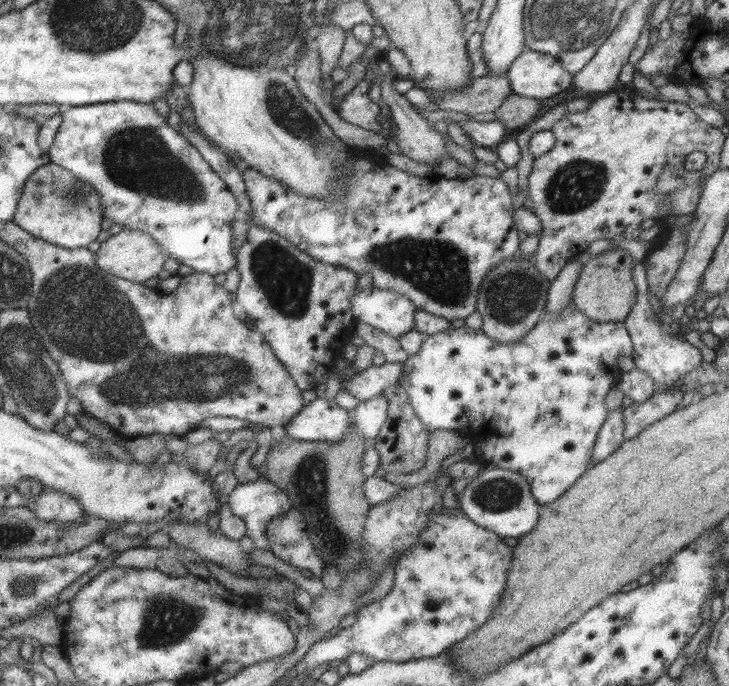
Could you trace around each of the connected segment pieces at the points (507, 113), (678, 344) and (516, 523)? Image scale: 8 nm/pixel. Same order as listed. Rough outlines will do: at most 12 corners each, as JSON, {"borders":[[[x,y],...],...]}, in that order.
{"borders":[[[515,93],[493,110],[505,128],[524,128],[541,108],[541,100]],[[633,260],[637,294],[622,320],[630,357],[654,390],[701,362],[700,350],[652,320],[646,272]],[[483,468],[455,499],[471,522],[519,539],[539,503],[517,472]]]}

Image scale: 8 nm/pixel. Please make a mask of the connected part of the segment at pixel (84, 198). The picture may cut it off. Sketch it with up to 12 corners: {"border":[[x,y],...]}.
{"border":[[49,162],[12,221],[61,248],[103,236],[99,194]]}

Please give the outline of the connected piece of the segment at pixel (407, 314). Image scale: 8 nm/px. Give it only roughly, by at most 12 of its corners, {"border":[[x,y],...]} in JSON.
{"border":[[356,285],[355,320],[397,339],[415,328],[402,294]]}

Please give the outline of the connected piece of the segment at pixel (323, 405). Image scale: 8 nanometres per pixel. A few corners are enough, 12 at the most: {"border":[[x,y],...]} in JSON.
{"border":[[315,398],[285,426],[297,441],[339,441],[351,413]]}

